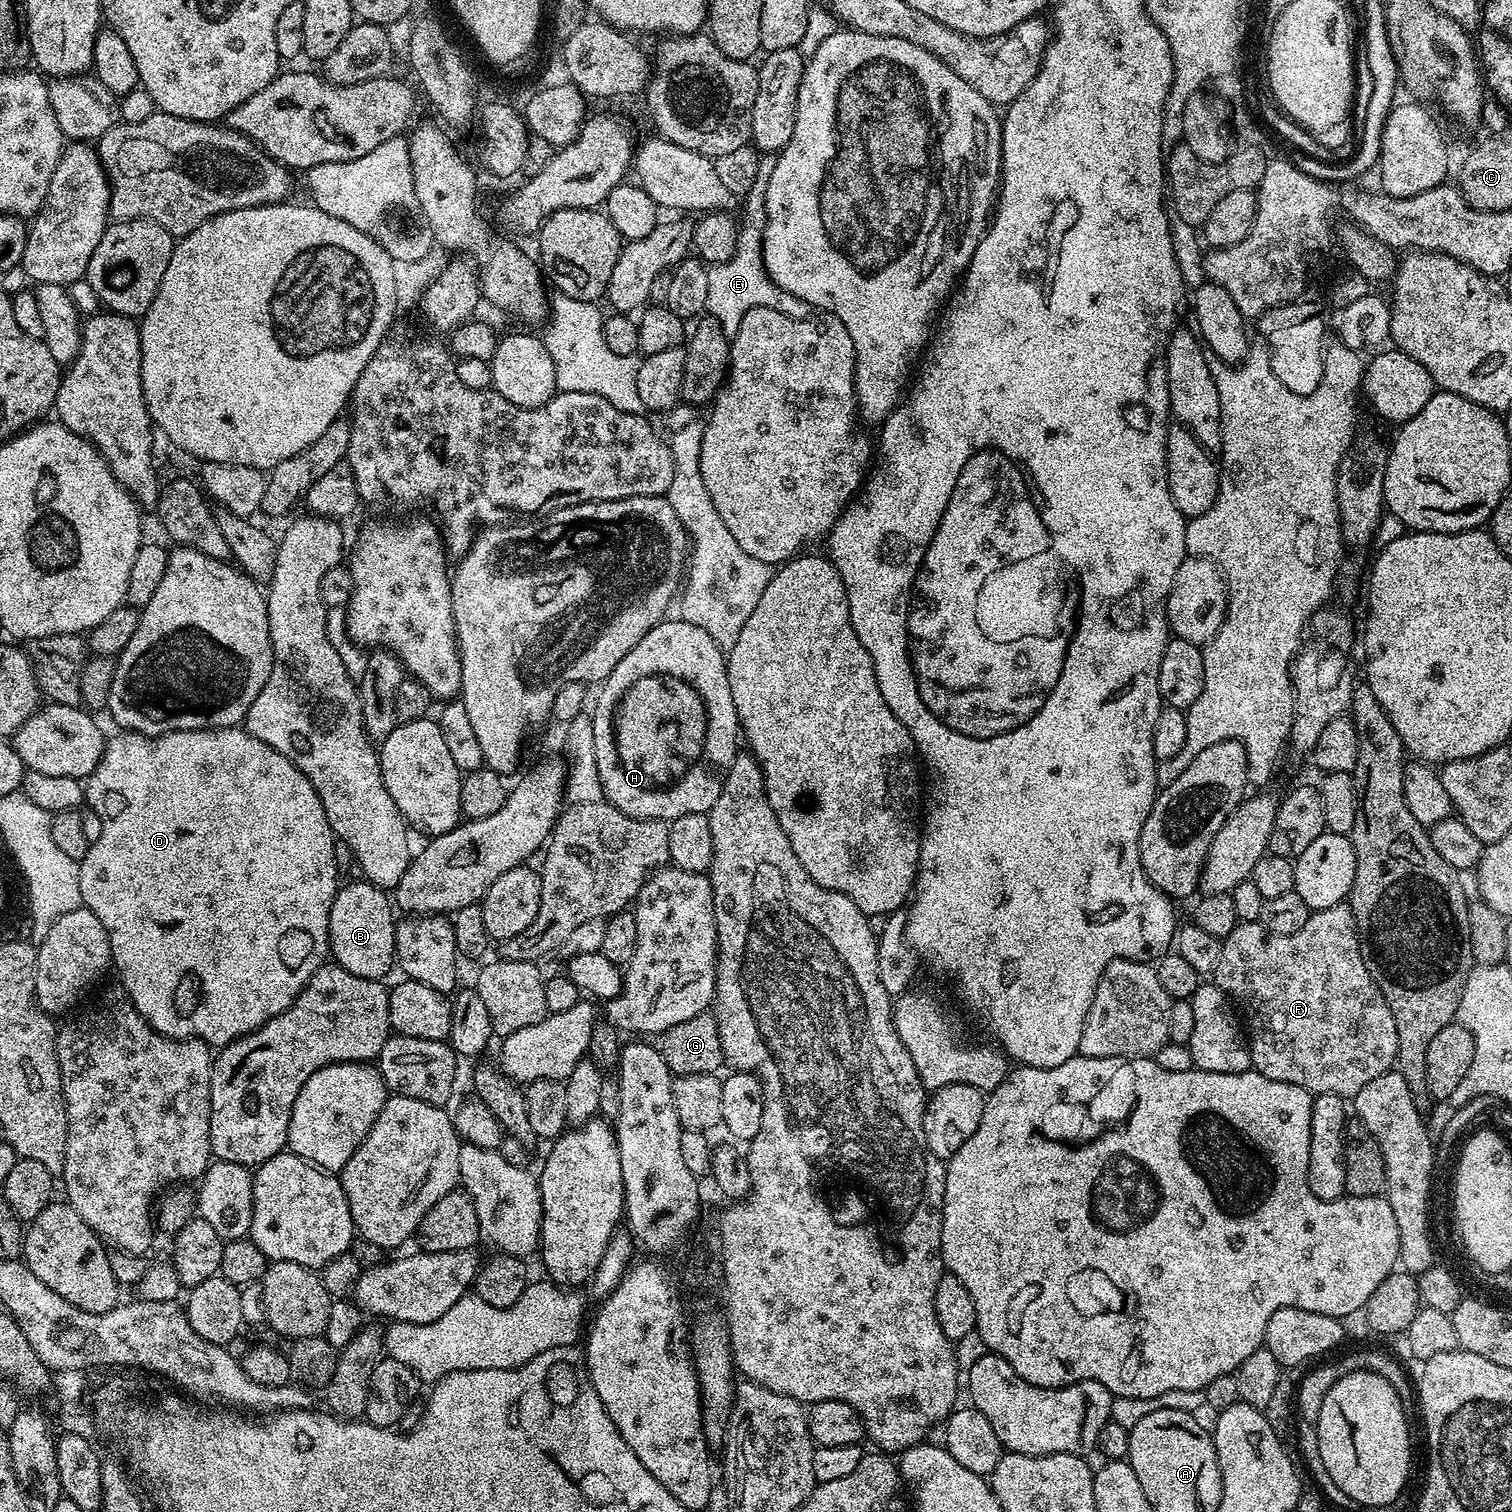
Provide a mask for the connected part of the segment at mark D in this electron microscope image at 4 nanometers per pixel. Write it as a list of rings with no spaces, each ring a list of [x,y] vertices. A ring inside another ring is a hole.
[[[243,727],[234,728],[203,728],[202,730],[182,730],[181,732],[167,732],[161,736],[143,736],[137,732],[126,732],[123,730],[115,733],[117,736],[107,741],[104,745],[104,753],[98,762],[98,766],[86,778],[86,804],[96,811],[96,816],[100,819],[100,837],[93,839],[88,846],[88,853],[84,860],[79,861],[80,865],[80,899],[83,907],[89,908],[94,914],[94,918],[98,918],[98,922],[102,922],[102,926],[108,935],[110,942],[110,950],[112,951],[111,967],[116,968],[116,972],[120,975],[119,983],[122,985],[124,992],[127,994],[132,1005],[138,1010],[138,1014],[142,1014],[142,1018],[156,1031],[161,1032],[163,1036],[168,1036],[172,1040],[187,1040],[195,1038],[204,1041],[205,1044],[213,1049],[219,1050],[225,1044],[234,1042],[239,1036],[245,1036],[247,1032],[252,1032],[256,1028],[261,1028],[263,1024],[270,1018],[274,1018],[278,1014],[282,1014],[295,1001],[296,996],[308,985],[308,980],[319,969],[320,965],[325,963],[326,957],[329,955],[328,947],[328,923],[330,922],[330,906],[336,897],[338,887],[338,873],[336,871],[336,859],[334,858],[334,850],[338,843],[330,822],[326,818],[326,810],[322,810],[322,802],[318,798],[318,794],[314,790],[314,786],[306,778],[306,774],[302,774],[302,770],[298,770],[298,766],[294,766],[294,762],[290,762],[290,758],[286,758],[282,754],[278,754],[278,750],[274,750],[270,746],[266,746],[266,742],[262,742],[258,738],[251,736]]]

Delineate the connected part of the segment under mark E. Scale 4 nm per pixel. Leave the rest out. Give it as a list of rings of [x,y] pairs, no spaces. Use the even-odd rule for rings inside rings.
[[[763,153],[760,157],[757,177],[751,189],[746,193],[748,209],[744,212],[744,220],[739,225],[740,241],[734,250],[734,258],[730,262],[713,264],[709,267],[710,298],[708,299],[707,315],[720,324],[720,328],[729,338],[738,330],[742,318],[746,318],[746,310],[754,310],[754,306],[770,306],[770,310],[782,310],[782,314],[790,314],[792,318],[809,315],[810,306],[802,298],[782,290],[768,277],[764,269],[764,235],[766,218],[766,188],[774,166],[777,165],[775,153]]]

